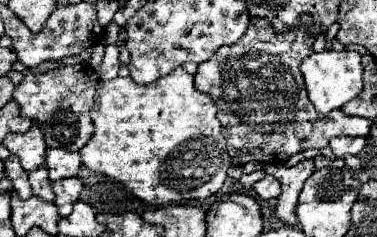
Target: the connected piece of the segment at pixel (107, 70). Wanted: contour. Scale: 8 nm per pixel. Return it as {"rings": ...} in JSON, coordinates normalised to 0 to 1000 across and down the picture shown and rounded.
{"rings":[[[292,186],[292,194],[281,194],[281,228],[276,228],[276,253],[271,253],[271,278],[265,278],[265,338],[308,329],[313,321],[313,295],[318,295],[313,194],[308,186]]]}

